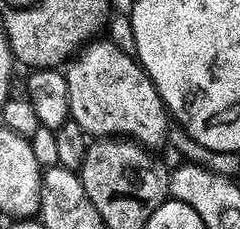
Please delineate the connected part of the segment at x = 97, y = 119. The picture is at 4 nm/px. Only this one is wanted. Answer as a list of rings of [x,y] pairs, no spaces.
[[[90,40],[64,63],[70,119],[90,139],[123,138],[146,148],[166,141],[167,111],[132,53],[108,40]]]

